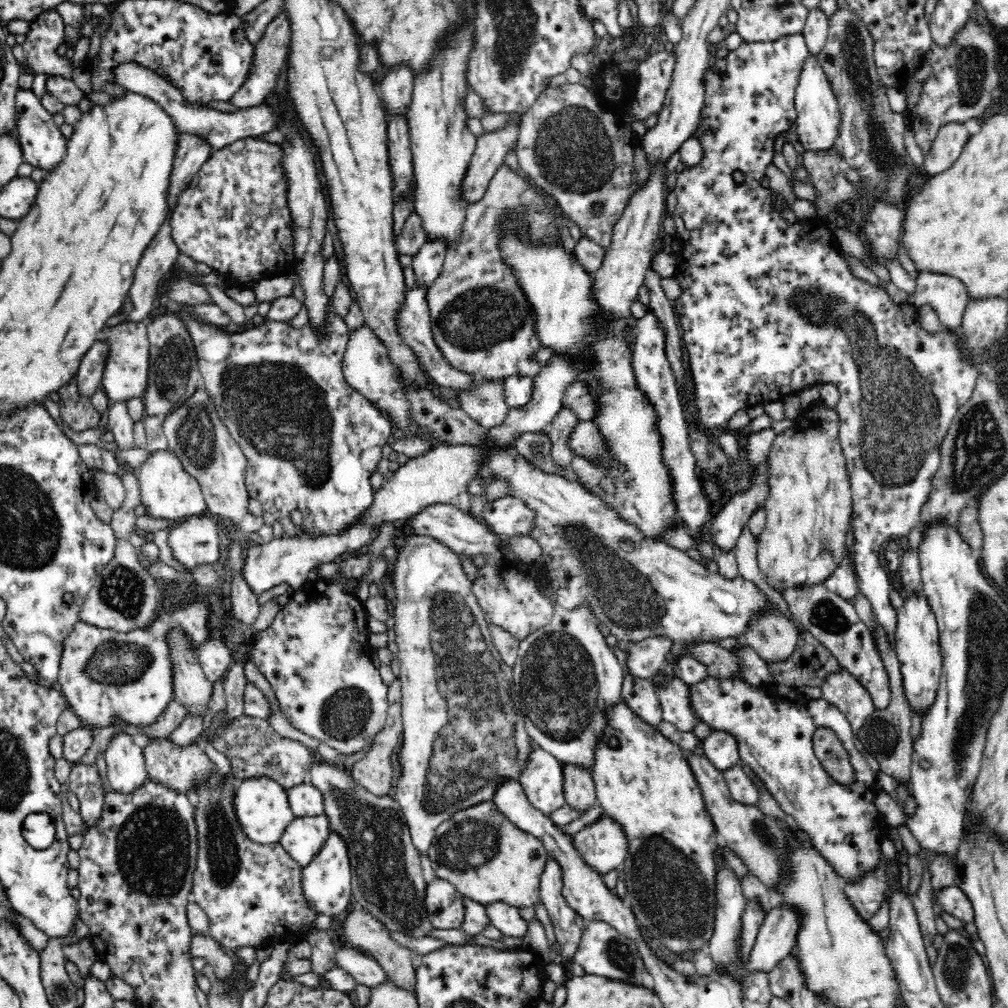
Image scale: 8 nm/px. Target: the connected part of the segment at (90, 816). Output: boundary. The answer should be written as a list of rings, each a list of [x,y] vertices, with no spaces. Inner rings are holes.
[[[73,764],[69,776],[69,790],[79,800],[79,813],[88,829],[98,822],[104,810],[106,787],[100,770],[94,764]]]

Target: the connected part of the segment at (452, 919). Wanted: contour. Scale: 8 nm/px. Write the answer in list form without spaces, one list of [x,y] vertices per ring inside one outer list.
[[[441,878],[428,883],[426,909],[436,929],[460,929],[464,922],[464,897],[456,887]]]

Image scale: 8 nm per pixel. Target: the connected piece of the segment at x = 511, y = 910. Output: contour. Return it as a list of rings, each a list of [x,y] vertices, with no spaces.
[[[494,902],[485,906],[490,922],[504,937],[524,938],[528,932],[528,921],[520,915],[520,911],[515,906],[510,906],[505,902]]]

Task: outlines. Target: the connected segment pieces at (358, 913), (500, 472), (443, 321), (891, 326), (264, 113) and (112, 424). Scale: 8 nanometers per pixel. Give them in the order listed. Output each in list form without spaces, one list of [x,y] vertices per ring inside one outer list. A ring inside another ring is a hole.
[[[352,908],[340,917],[342,936],[356,948],[362,948],[384,969],[386,976],[394,979],[400,986],[415,992],[415,969],[412,967],[412,950],[400,946],[388,931],[388,927],[365,908]]]
[[[515,450],[492,452],[478,470],[478,476],[470,480],[468,492],[481,495],[486,492],[486,486],[496,480],[506,480],[510,493],[522,498],[536,511],[536,524],[529,536],[542,548],[542,562],[558,596],[557,606],[572,610],[580,601],[590,601],[600,623],[607,626],[617,642],[638,643],[658,635],[672,637],[675,642],[701,643],[721,641],[726,637],[738,638],[749,618],[764,610],[766,595],[756,584],[740,575],[735,580],[726,580],[718,573],[712,573],[686,555],[686,551],[670,546],[658,537],[644,535],[636,523],[620,517],[615,507],[594,495],[586,486],[534,468]]]
[[[505,163],[502,164],[498,170],[496,170],[496,174],[494,174],[492,181],[489,183],[484,196],[478,202],[469,204],[465,208],[464,222],[460,227],[460,238],[457,239],[456,244],[452,244],[452,246],[448,248],[442,272],[438,275],[438,278],[436,278],[436,280],[434,280],[434,282],[428,287],[428,294],[426,296],[426,299],[428,299],[428,306],[432,320],[432,332],[434,341],[436,341],[436,345],[438,345],[438,347],[444,351],[446,359],[450,361],[450,365],[456,367],[458,370],[466,371],[480,379],[484,379],[486,383],[502,381],[504,378],[508,378],[508,376],[515,374],[534,378],[536,377],[536,374],[540,372],[540,362],[538,362],[538,358],[536,358],[538,350],[540,350],[540,347],[542,347],[542,341],[540,341],[539,337],[539,322],[538,317],[536,317],[538,316],[538,313],[536,313],[534,305],[528,301],[528,295],[526,294],[526,291],[524,291],[524,287],[522,286],[522,283],[520,283],[520,279],[516,277],[515,270],[512,269],[510,263],[507,262],[506,255],[503,253],[503,226],[511,225],[514,237],[516,237],[518,241],[524,241],[524,243],[528,243],[528,245],[558,247],[562,243],[562,228],[560,228],[560,220],[556,220],[556,218],[558,218],[558,216],[562,216],[562,218],[566,218],[566,220],[568,220],[568,224],[572,224],[572,221],[570,223],[570,215],[568,216],[568,213],[558,214],[558,212],[560,212],[560,205],[558,204],[558,201],[552,197],[550,193],[546,192],[544,189],[542,190],[542,187],[540,190],[538,190],[538,188],[534,188],[534,184],[530,184],[528,180],[530,180],[530,178],[528,178],[528,176],[524,176],[520,170],[512,170],[512,168]]]
[[[794,34],[792,36],[787,36],[784,38],[780,38],[775,40],[774,42],[746,42],[744,41],[738,48],[732,49],[729,51],[726,61],[726,72],[722,72],[722,70],[716,70],[714,66],[708,65],[703,72],[703,87],[704,87],[704,106],[701,107],[700,110],[700,122],[697,123],[696,130],[694,130],[694,138],[698,138],[700,140],[700,144],[702,144],[703,157],[701,159],[701,163],[695,167],[686,167],[682,173],[679,173],[676,176],[676,192],[674,192],[674,196],[676,197],[676,206],[674,207],[674,212],[672,213],[672,218],[674,218],[674,222],[677,228],[677,232],[675,236],[677,241],[680,243],[680,252],[677,254],[679,259],[678,266],[676,272],[674,273],[674,278],[679,280],[678,284],[680,284],[680,296],[676,298],[674,301],[674,310],[677,312],[677,317],[682,328],[683,336],[683,346],[685,348],[685,352],[687,353],[686,362],[689,368],[689,376],[692,382],[692,388],[694,392],[692,394],[692,404],[694,404],[695,408],[693,411],[694,419],[698,419],[698,423],[702,424],[702,427],[706,427],[708,429],[714,428],[719,425],[726,425],[726,422],[738,412],[740,408],[752,408],[752,406],[758,406],[758,404],[768,404],[768,402],[774,402],[776,400],[781,400],[787,395],[795,394],[797,392],[802,392],[810,386],[821,385],[821,384],[834,384],[839,388],[839,400],[840,403],[837,407],[837,411],[839,414],[839,435],[841,447],[847,462],[847,471],[849,474],[849,481],[851,484],[851,499],[853,500],[852,506],[853,511],[851,514],[851,535],[855,538],[853,542],[854,546],[854,562],[856,568],[856,574],[858,574],[858,578],[856,578],[856,583],[858,584],[858,588],[860,592],[872,603],[872,611],[874,611],[875,621],[877,625],[880,625],[880,629],[883,630],[885,634],[886,641],[888,641],[888,645],[892,647],[892,651],[895,651],[896,645],[896,628],[898,625],[897,622],[897,609],[892,605],[892,595],[894,587],[890,584],[890,578],[888,578],[888,572],[882,569],[882,564],[880,564],[880,549],[884,542],[890,543],[893,541],[898,541],[902,543],[904,539],[916,528],[916,526],[920,523],[920,514],[922,513],[922,508],[927,504],[928,498],[930,498],[930,493],[932,490],[932,482],[935,480],[936,472],[940,468],[940,462],[942,462],[942,455],[940,455],[940,446],[942,446],[943,438],[946,438],[946,434],[948,429],[950,428],[952,419],[956,416],[958,409],[972,398],[972,394],[974,390],[977,388],[977,380],[980,377],[979,370],[979,359],[976,359],[968,353],[968,350],[964,349],[963,342],[961,336],[956,334],[955,330],[950,330],[948,328],[941,328],[940,330],[936,330],[936,332],[930,332],[930,330],[924,330],[922,328],[922,324],[920,324],[920,316],[919,310],[916,309],[916,305],[908,301],[908,304],[894,304],[892,302],[892,298],[888,295],[886,290],[880,286],[870,285],[867,281],[864,281],[862,278],[858,278],[858,276],[854,276],[854,272],[850,270],[850,266],[848,266],[848,260],[846,260],[846,256],[844,256],[844,252],[840,249],[839,241],[837,240],[837,235],[834,233],[834,230],[830,228],[830,222],[826,220],[824,216],[819,216],[816,214],[812,218],[803,219],[801,221],[797,221],[793,224],[788,224],[784,218],[774,206],[774,198],[772,198],[772,193],[770,192],[770,188],[764,188],[760,181],[766,177],[768,166],[773,164],[774,154],[776,154],[776,140],[778,140],[778,136],[780,134],[784,134],[786,132],[789,133],[790,130],[795,128],[795,123],[797,120],[797,111],[795,108],[795,88],[798,82],[798,77],[800,74],[800,69],[802,68],[802,61],[805,55],[807,54],[807,44],[805,38],[801,34]],[[735,171],[740,171],[746,175],[746,180],[744,182],[736,182],[733,179],[733,173]]]
[[[120,61],[114,65],[111,68],[111,78],[114,83],[120,84],[132,92],[156,100],[172,116],[180,134],[184,134],[184,132],[200,134],[213,145],[215,150],[222,150],[224,146],[230,146],[242,138],[262,136],[273,130],[282,131],[282,126],[285,124],[284,111],[281,111],[280,103],[276,103],[274,99],[260,103],[258,106],[234,110],[234,112],[220,112],[210,106],[189,102],[178,87],[174,87],[154,69],[136,61]]]
[[[114,401],[114,404],[107,406],[104,413],[104,429],[114,433],[115,442],[118,448],[127,449],[133,446],[133,424],[135,420],[128,412],[127,401]]]

